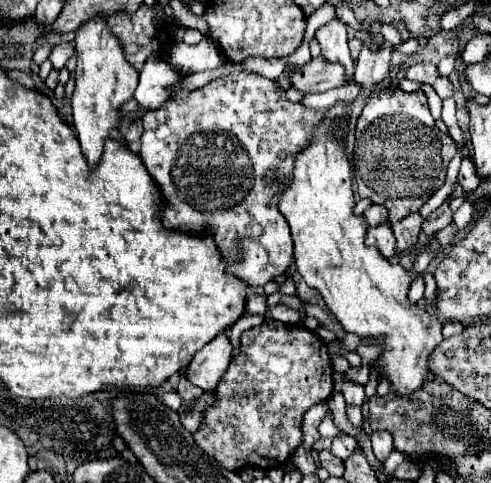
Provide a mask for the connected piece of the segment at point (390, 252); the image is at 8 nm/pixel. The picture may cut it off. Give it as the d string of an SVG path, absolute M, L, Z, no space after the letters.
M387 222L379 224L375 228L369 228L365 244L375 246L381 252L381 256L387 260L391 260L395 256L395 236L393 236L391 226Z

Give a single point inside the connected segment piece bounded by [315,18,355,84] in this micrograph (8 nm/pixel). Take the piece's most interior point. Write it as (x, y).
(332, 37)

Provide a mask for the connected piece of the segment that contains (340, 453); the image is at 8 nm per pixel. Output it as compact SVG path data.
M341 434L341 436L335 436L335 438L333 438L331 454L337 456L337 458L341 458L341 460L347 460L347 458L353 454L355 446L357 446L357 442L355 442L353 436L349 436L349 434Z

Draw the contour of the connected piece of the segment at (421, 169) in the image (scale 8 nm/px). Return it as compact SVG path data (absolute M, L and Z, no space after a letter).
M377 90L367 100L355 132L355 148L353 148L353 172L357 180L357 192L361 198L371 198L373 204L381 204L389 210L389 222L399 222L411 212L417 212L423 202L429 200L431 190L437 192L445 184L447 164L455 154L455 142L451 136L445 136L437 126L427 106L427 96L423 90L417 92L385 92Z

